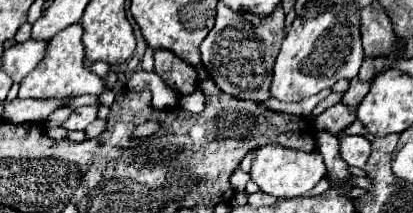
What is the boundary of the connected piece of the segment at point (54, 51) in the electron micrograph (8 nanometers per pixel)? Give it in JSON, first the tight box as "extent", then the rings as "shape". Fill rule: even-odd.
{"extent":[20,25,104,99],"shape":[[[70,25],[62,29],[56,37],[48,41],[48,49],[44,59],[36,65],[32,73],[28,73],[20,83],[20,99],[68,99],[76,95],[100,95],[104,93],[104,81],[84,67],[84,47],[82,47],[82,25]]]}

